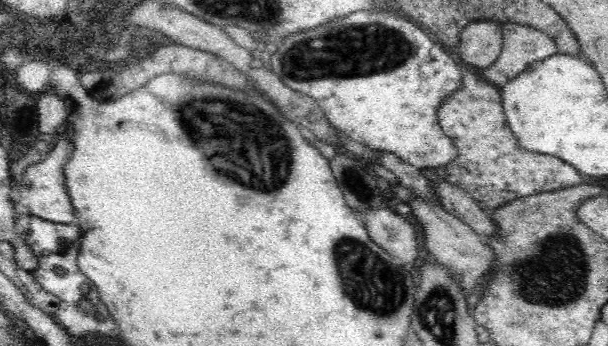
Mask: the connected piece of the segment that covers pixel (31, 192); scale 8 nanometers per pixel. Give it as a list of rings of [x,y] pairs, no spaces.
[[[64,127],[56,135],[57,140],[45,160],[30,164],[20,178],[17,184],[20,190],[20,203],[29,207],[29,214],[61,224],[76,222],[75,209],[65,185],[65,164],[71,156],[73,134],[69,127]]]

